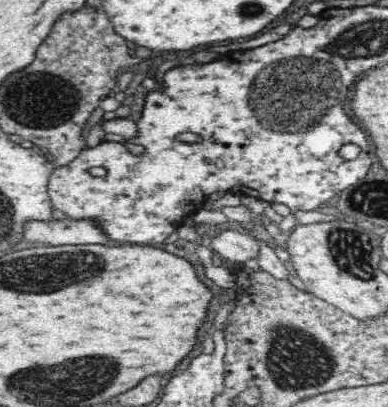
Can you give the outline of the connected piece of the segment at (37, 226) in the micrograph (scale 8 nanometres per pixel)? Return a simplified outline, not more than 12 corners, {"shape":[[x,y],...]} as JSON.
{"shape":[[91,219],[23,224],[29,244],[109,244]]}

